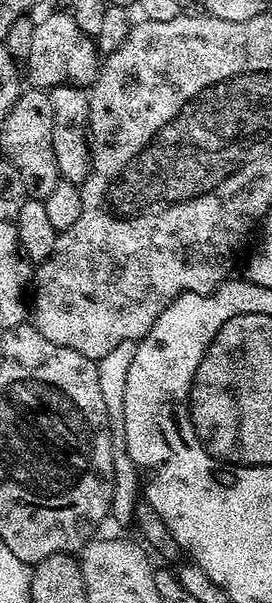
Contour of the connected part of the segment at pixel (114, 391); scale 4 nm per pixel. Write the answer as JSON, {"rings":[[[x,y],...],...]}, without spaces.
{"rings":[[[122,340],[113,346],[105,358],[97,362],[97,383],[101,386],[101,399],[105,402],[105,410],[111,427],[111,445],[113,446],[113,498],[111,499],[110,519],[119,524],[130,525],[135,519],[135,507],[141,499],[141,477],[135,467],[133,458],[127,453],[125,442],[125,381],[129,379],[129,365],[133,362],[133,354],[137,354],[137,343],[133,340]]]}

